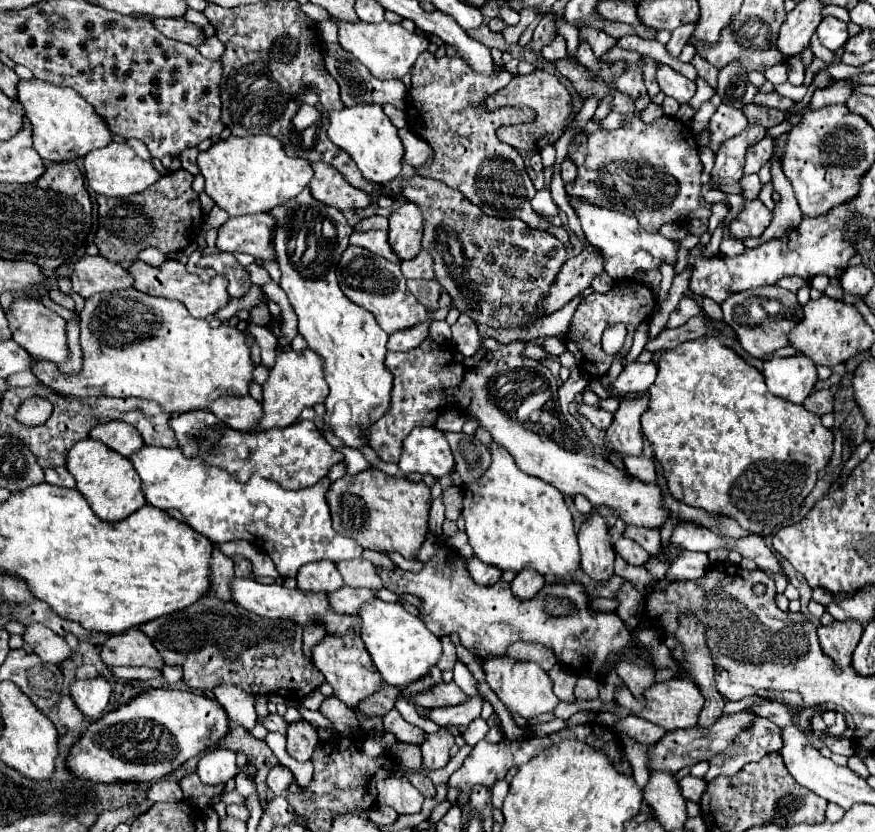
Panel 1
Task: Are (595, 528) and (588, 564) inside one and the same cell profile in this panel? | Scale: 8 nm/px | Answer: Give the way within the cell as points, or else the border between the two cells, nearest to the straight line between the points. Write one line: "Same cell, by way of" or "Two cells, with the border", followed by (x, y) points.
Same cell, by way of (591, 546)

